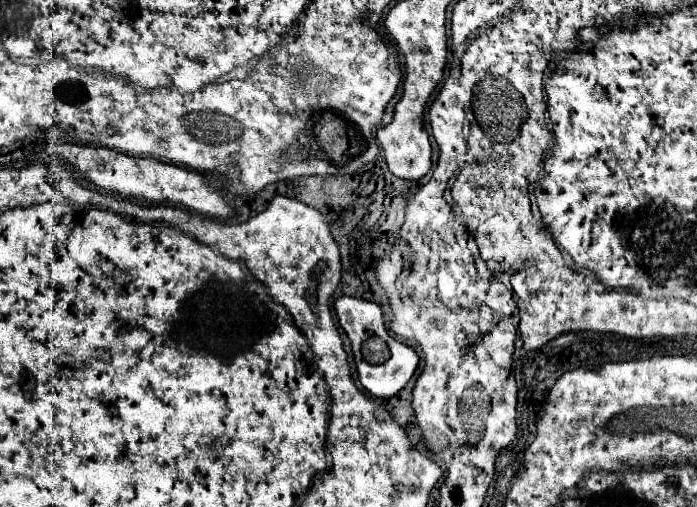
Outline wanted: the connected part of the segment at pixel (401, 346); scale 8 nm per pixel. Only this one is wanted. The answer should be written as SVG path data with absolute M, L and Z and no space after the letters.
M341 296L335 302L335 310L337 310L341 328L347 332L347 336L351 340L355 366L357 366L357 374L359 374L363 388L375 398L395 396L401 388L407 386L407 382L413 378L413 374L417 370L419 356L415 354L415 350L411 346L407 346L405 342L397 340L387 330L385 320L383 320L383 308L377 302Z

